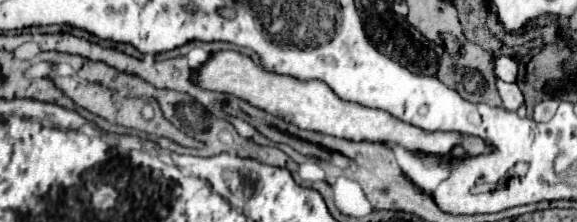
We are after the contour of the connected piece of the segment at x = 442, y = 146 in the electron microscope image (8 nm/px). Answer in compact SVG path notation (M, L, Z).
M220 50L214 52L194 74L194 84L204 90L214 90L222 94L232 94L250 102L252 106L288 122L302 130L314 130L320 134L330 134L348 140L370 140L370 142L392 142L410 152L434 152L434 154L448 154L448 150L456 144L462 144L470 154L484 154L490 152L490 146L484 140L474 136L460 136L460 134L442 134L442 132L422 132L410 124L404 124L390 116L388 112L366 108L354 102L340 100L324 82L308 80L300 82L292 76L280 76L266 72L252 58L234 52L234 50Z

